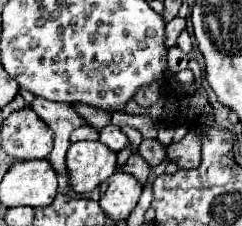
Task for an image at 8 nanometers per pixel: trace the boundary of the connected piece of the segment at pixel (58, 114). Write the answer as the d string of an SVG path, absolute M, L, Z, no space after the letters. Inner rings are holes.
M34 97L30 107L54 131L56 141L54 141L54 149L50 153L50 163L60 175L66 175L66 163L64 161L66 161L66 151L70 147L68 137L76 127L80 127L84 123L84 119L74 111L72 105L46 101L44 97Z

